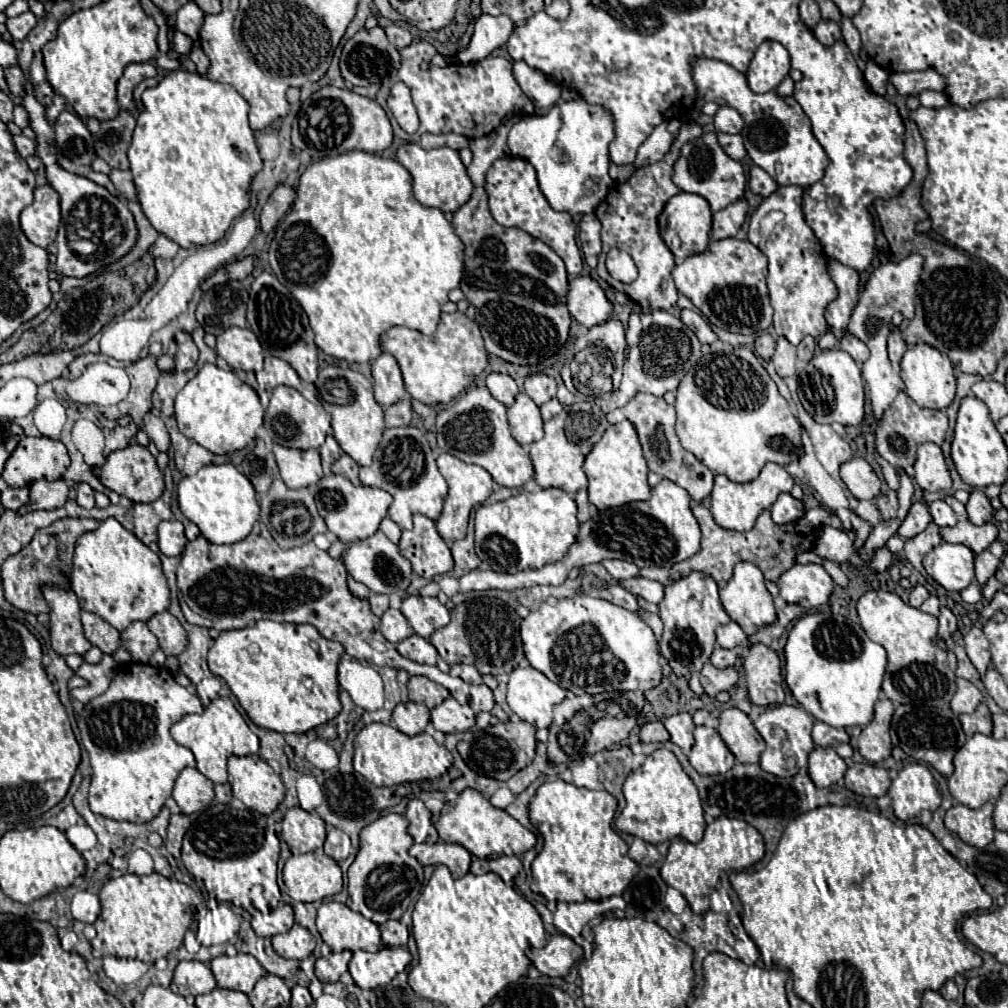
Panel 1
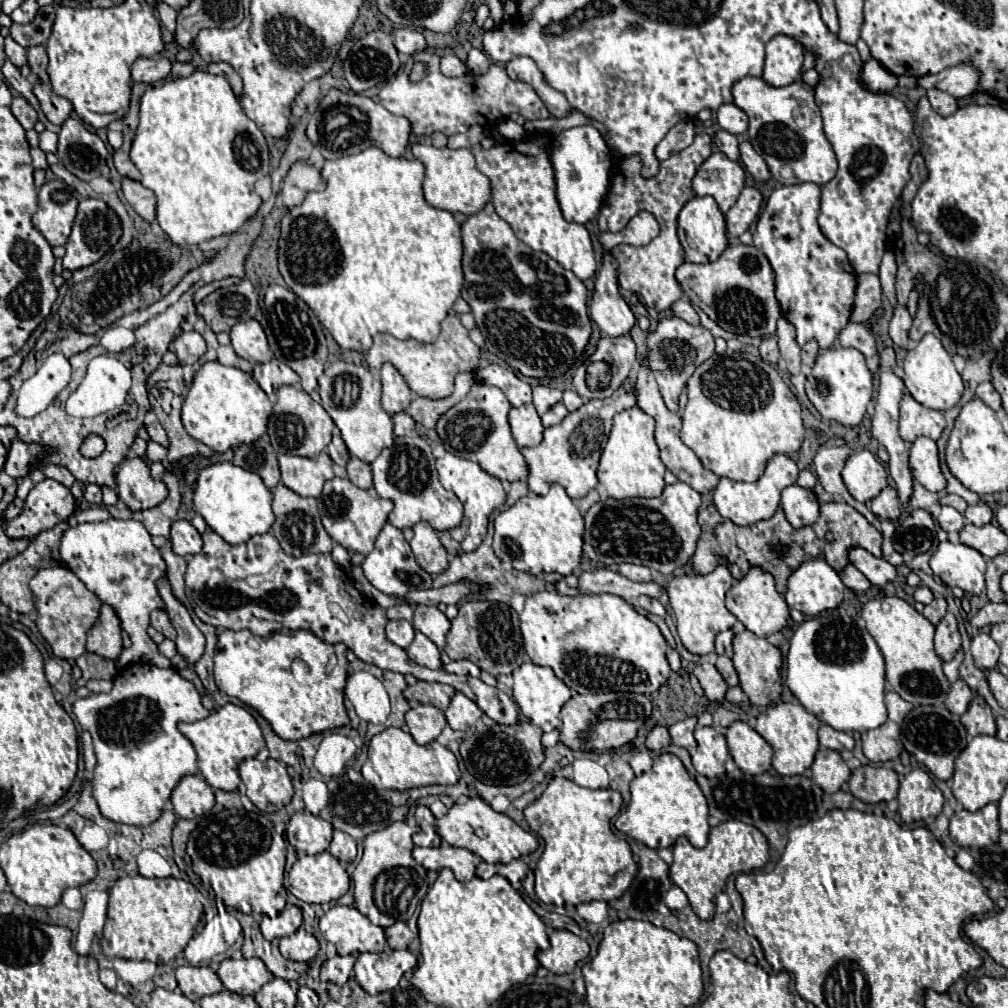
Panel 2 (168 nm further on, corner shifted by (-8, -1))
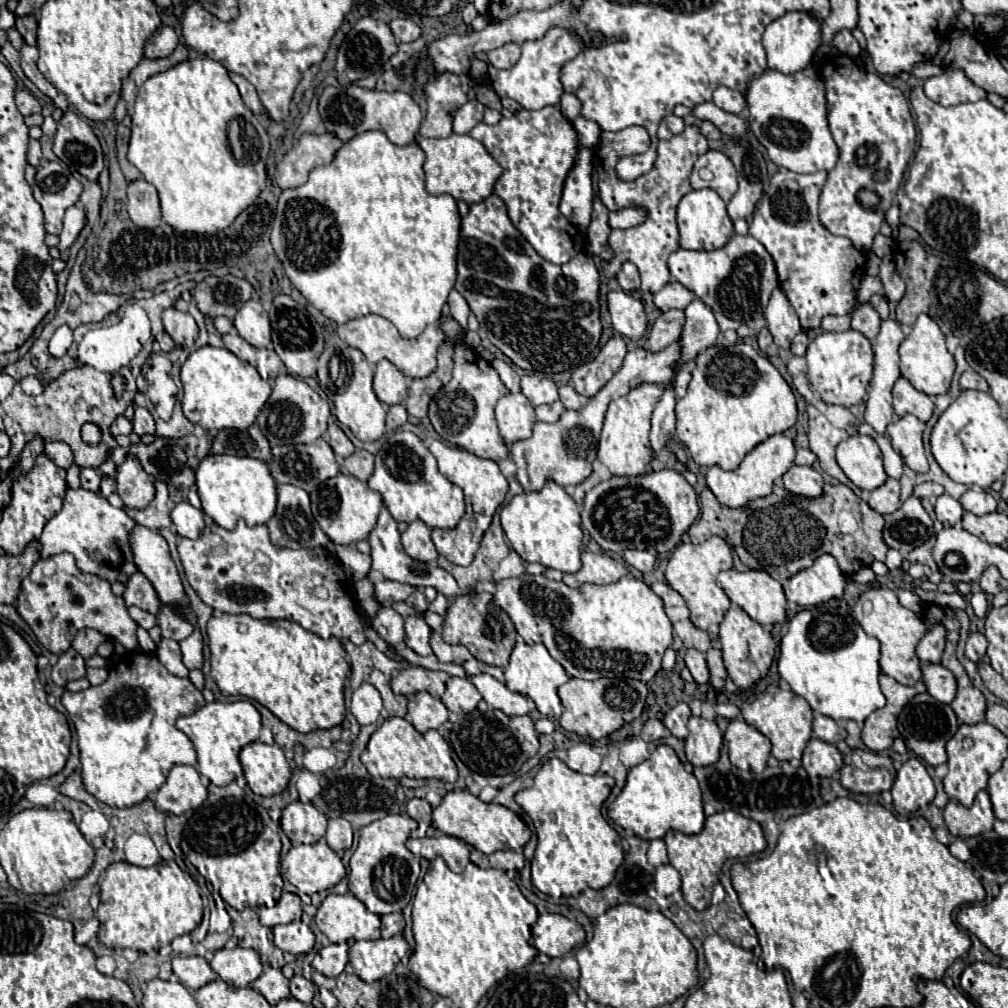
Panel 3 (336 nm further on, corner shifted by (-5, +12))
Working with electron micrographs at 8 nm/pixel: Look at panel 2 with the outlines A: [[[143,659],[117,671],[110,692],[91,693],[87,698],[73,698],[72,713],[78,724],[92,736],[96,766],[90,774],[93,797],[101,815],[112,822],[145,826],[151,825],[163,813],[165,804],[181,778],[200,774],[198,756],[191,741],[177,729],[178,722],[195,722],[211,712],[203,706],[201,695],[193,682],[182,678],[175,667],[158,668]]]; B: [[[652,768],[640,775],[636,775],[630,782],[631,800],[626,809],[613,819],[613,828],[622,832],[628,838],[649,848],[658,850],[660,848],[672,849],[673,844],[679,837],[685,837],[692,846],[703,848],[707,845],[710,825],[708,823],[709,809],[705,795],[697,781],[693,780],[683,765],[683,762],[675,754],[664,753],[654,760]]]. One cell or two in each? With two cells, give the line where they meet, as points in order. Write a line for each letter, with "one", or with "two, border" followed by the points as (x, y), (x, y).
A: one
B: one

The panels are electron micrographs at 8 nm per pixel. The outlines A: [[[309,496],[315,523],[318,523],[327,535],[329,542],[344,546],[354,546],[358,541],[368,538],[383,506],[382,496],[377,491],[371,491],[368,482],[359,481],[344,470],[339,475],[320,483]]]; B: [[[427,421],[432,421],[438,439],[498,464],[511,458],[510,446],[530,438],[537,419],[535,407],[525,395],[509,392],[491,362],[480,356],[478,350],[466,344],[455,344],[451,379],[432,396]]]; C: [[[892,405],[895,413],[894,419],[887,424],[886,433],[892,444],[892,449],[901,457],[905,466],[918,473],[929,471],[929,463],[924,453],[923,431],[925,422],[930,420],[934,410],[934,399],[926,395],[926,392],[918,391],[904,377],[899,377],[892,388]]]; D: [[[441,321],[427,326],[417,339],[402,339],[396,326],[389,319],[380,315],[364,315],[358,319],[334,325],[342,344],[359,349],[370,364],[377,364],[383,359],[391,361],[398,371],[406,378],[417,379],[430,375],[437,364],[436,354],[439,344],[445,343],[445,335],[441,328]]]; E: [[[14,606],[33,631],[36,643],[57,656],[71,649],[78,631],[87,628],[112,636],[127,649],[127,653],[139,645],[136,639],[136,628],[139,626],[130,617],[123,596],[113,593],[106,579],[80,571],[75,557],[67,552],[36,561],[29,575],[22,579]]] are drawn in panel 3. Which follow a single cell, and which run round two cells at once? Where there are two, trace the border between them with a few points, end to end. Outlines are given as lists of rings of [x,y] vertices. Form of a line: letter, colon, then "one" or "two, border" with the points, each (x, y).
A: one
B: two, border (509, 393), (506, 393), (494, 407), (494, 418), (498, 432), (501, 439), (509, 446)
C: two, border (895, 417), (911, 413), (924, 422)
D: one
E: one

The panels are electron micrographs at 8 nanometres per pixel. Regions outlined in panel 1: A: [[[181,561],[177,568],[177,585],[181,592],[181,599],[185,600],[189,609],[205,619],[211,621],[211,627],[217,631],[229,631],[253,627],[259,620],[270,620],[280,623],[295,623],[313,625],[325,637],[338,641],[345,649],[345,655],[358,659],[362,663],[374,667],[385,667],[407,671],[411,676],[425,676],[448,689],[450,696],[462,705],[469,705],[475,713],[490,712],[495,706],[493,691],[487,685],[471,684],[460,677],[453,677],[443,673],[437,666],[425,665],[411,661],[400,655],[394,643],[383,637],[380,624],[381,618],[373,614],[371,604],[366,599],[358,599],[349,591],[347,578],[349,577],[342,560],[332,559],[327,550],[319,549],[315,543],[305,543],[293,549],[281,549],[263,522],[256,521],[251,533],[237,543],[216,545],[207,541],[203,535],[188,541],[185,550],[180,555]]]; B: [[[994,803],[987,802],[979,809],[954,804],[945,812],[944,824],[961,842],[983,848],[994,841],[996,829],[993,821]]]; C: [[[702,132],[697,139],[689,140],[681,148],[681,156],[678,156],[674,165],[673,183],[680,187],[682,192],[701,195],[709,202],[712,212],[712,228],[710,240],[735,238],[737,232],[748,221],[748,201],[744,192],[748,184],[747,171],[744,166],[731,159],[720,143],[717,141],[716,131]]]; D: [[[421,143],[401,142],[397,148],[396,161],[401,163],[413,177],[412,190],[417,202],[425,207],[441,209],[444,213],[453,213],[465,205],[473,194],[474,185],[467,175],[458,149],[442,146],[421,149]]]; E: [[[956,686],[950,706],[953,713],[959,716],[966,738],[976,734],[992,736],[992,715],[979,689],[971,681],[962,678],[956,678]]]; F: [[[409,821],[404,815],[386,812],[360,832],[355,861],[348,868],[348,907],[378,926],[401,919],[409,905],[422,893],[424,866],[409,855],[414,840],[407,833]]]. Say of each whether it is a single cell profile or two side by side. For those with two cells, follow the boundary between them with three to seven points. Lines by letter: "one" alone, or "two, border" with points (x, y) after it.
A: one
B: one
C: two, border (743, 196), (741, 195), (735, 201), (712, 214)
D: one
E: two, border (983, 701), (971, 712), (957, 715)
F: one

